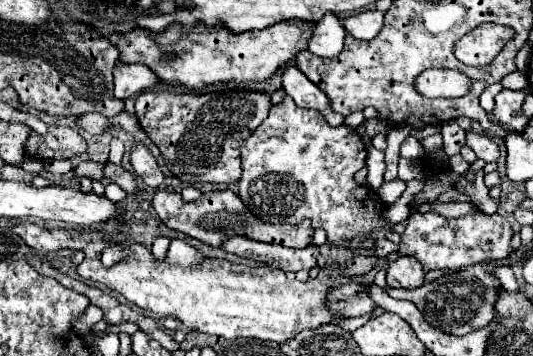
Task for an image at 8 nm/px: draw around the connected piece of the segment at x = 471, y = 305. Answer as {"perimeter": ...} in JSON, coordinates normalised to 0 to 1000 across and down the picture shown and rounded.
{"perimeter":[[[735,708],[726,725],[722,744],[705,770],[702,795],[720,812],[734,837],[775,848],[809,916],[816,916],[839,938],[850,938],[850,944],[872,944],[876,933],[910,921],[929,893],[925,860],[932,843],[936,792],[932,792],[925,764],[914,764],[906,753],[906,742],[891,742],[872,764],[842,764],[842,770],[835,770],[812,792],[794,798],[782,815],[756,815],[756,809],[726,809],[724,756],[730,736],[747,725],[747,711]]]}

